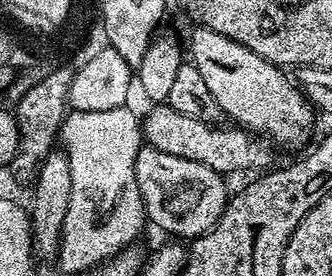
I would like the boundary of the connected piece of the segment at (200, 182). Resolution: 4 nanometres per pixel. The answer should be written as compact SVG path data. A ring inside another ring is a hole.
M147 145L141 146L136 154L134 177L138 181L138 193L142 197L147 222L180 241L191 241L211 231L222 217L230 198L221 172Z

